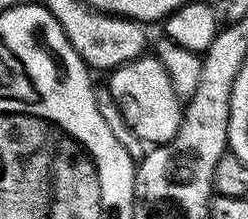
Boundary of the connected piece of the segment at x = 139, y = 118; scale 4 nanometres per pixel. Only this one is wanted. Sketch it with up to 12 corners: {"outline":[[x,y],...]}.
{"outline":[[155,56],[108,78],[127,128],[146,144],[179,132],[183,102]]}

